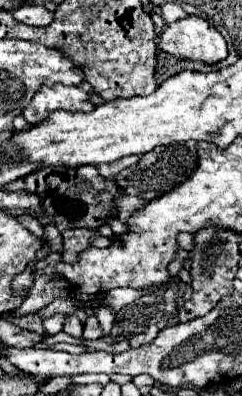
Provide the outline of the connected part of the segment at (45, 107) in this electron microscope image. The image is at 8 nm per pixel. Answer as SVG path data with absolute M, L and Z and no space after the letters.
M54 85L54 87L42 87L28 103L28 107L22 111L22 115L26 121L30 121L30 125L36 125L44 121L50 111L56 111L56 109L92 111L94 105L88 101L88 93L80 91L78 87Z

